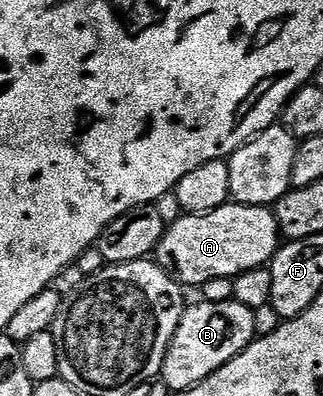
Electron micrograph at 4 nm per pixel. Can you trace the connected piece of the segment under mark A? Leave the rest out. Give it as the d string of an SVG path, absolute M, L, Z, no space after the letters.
M230 201L205 215L182 214L181 218L168 224L165 228L165 236L161 238L157 246L155 259L164 271L180 280L186 288L197 289L201 284L215 277L232 279L234 275L243 273L247 269L266 266L272 260L278 246L277 218L273 216L270 208L252 207Z

